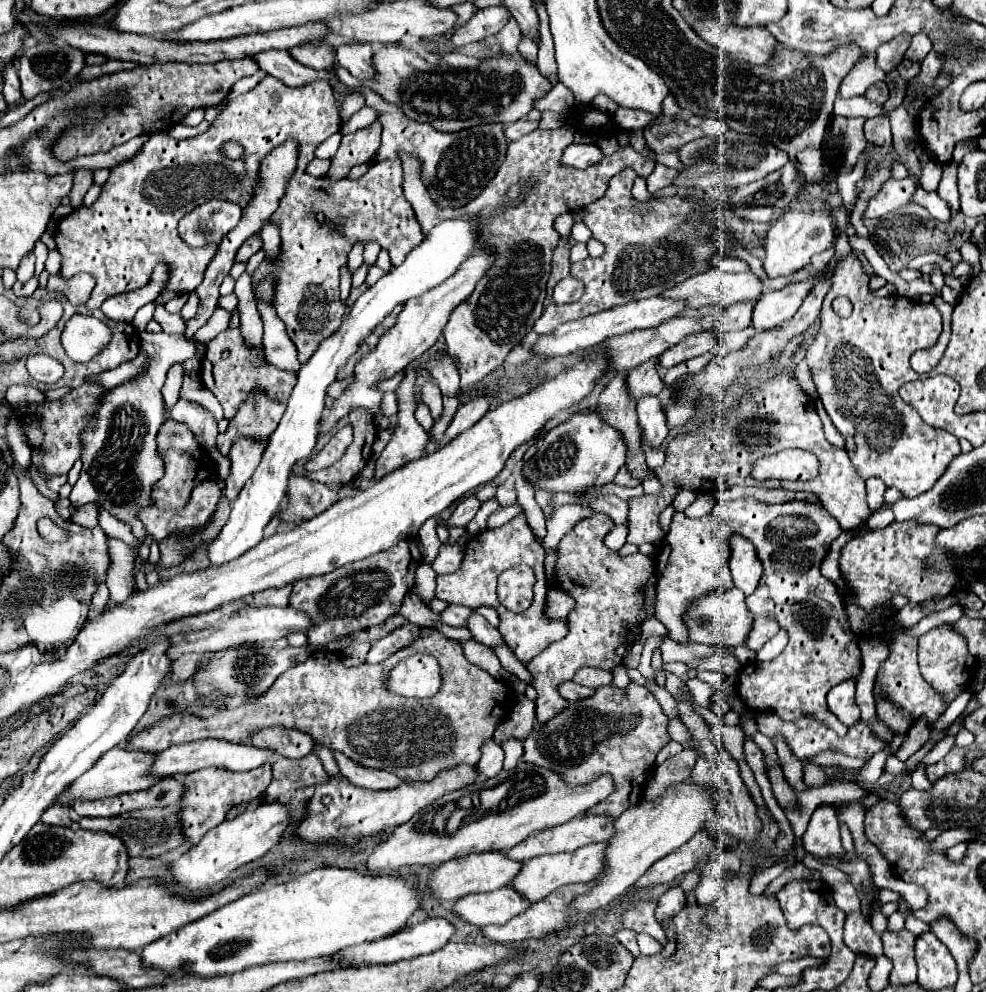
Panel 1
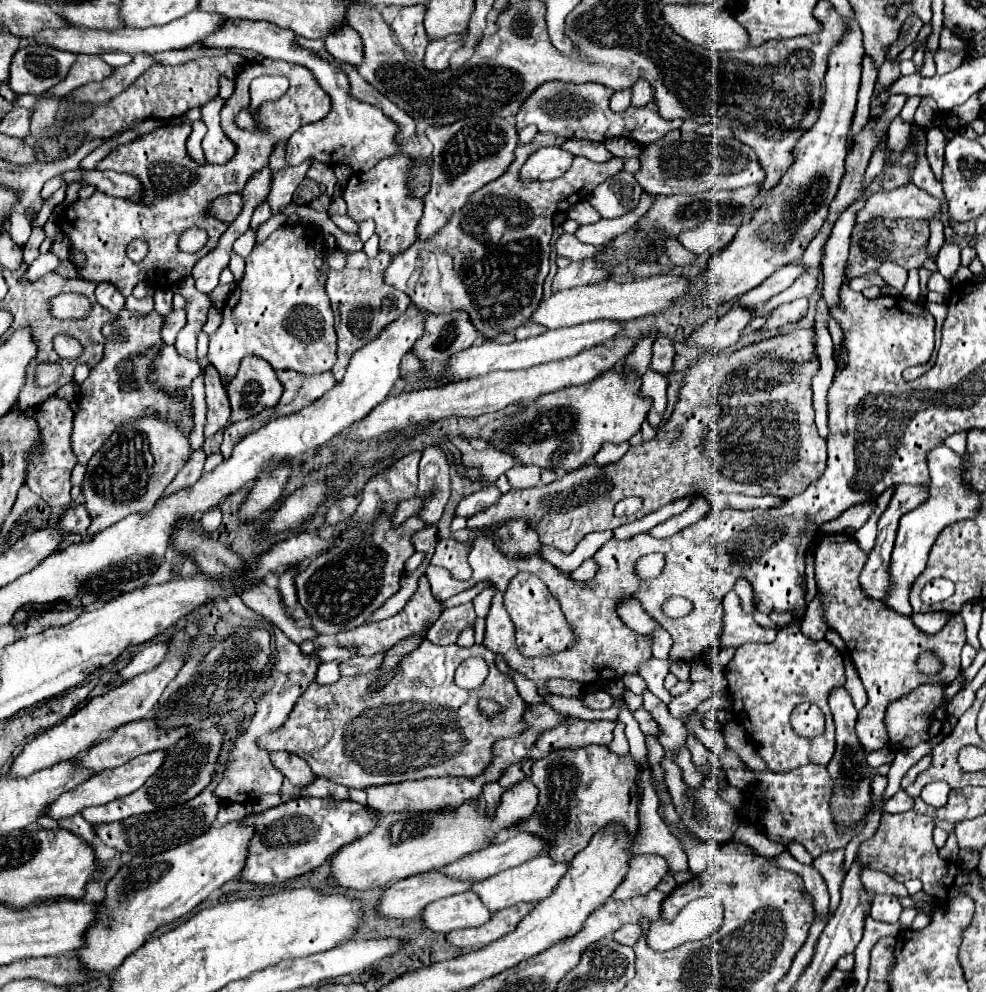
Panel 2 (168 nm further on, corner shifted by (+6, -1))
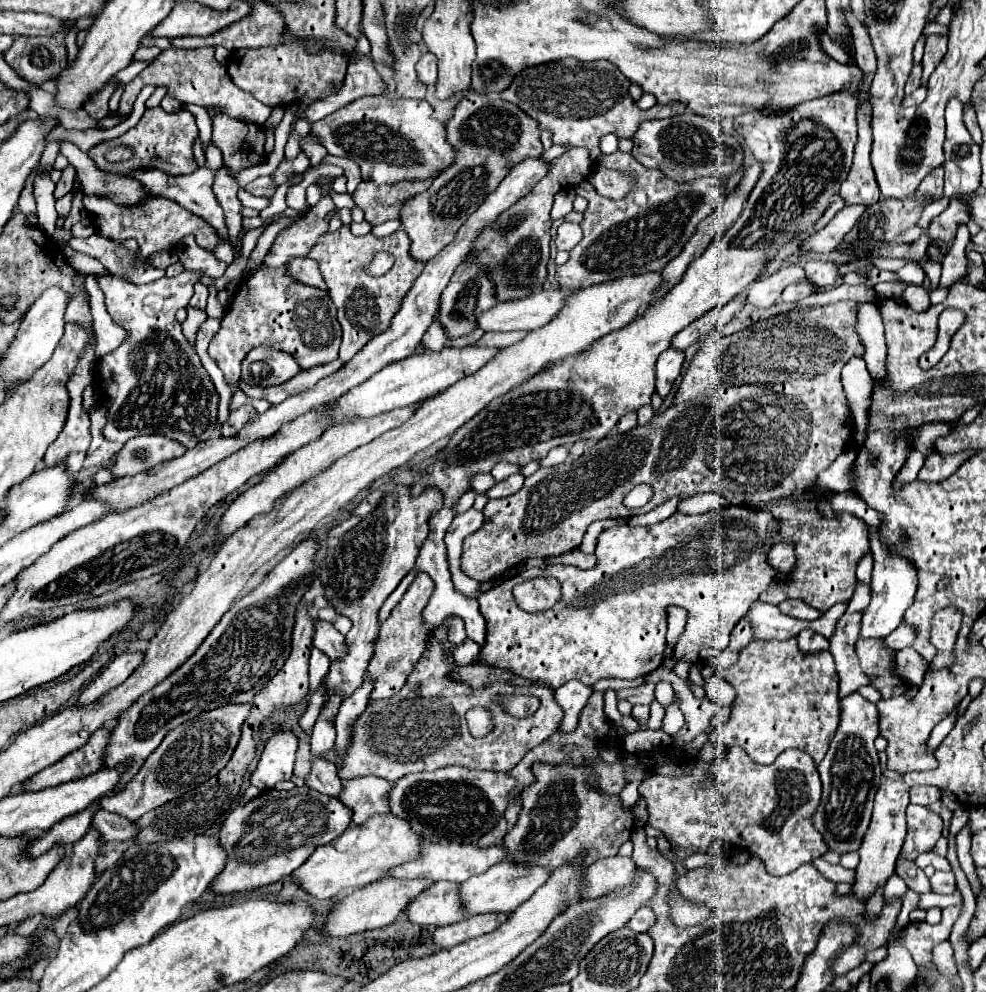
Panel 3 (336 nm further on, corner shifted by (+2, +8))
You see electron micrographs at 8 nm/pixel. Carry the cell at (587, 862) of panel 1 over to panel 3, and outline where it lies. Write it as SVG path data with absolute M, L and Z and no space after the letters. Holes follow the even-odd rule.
M504 859L490 867L484 875L474 875L464 883L458 883L458 895L462 901L462 909L470 915L478 913L512 913L520 907L540 885L550 877L542 867L514 867L510 859Z

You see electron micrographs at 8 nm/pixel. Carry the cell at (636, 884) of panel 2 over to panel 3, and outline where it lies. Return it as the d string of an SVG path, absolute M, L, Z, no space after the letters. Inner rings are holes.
M608 857L598 859L586 869L584 875L584 897L600 897L608 895L608 891L614 891L616 887L628 887L632 883L636 863L630 857Z

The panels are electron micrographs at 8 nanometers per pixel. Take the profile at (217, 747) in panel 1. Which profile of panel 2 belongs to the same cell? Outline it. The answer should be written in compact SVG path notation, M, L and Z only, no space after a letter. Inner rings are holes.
M156 750L156 752L148 752L148 754L140 754L134 760L130 760L128 764L122 764L120 768L114 770L106 770L100 776L94 776L92 780L88 780L88 784L80 784L80 788L74 788L72 792L66 792L64 796L60 796L60 800L56 800L56 804L52 804L52 808L48 808L48 814L58 820L64 816L72 816L76 812L80 812L86 806L100 806L106 802L112 802L116 798L128 796L134 790L138 790L166 760L166 750Z

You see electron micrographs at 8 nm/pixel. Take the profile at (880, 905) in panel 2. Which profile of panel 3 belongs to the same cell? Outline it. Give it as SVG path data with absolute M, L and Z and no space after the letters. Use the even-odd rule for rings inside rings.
M890 875L888 881L886 881L886 885L884 885L884 895L886 895L886 897L892 897L892 895L900 895L900 897L904 897L906 889L908 889L906 883L904 883L898 875Z

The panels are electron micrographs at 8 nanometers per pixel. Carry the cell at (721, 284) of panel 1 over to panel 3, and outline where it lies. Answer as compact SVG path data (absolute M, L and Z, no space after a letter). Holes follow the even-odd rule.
M544 289L524 299L500 301L492 309L476 317L476 327L482 331L534 331L562 309L564 299L572 291Z

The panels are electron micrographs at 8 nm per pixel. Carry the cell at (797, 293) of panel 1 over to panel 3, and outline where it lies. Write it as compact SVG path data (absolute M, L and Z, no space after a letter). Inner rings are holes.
M808 261L804 265L806 269L806 277L814 283L814 285L822 285L822 287L834 287L838 281L838 265L830 263L830 261Z

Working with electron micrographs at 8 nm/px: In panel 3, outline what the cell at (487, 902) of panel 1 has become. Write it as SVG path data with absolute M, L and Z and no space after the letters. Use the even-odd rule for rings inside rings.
M432 883L420 895L416 895L404 915L416 925L452 925L464 919L464 911L460 911L460 899L456 895L458 883Z

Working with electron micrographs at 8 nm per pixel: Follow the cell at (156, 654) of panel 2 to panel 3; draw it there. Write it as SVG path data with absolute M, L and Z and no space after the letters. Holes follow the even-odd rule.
M140 651L122 653L120 657L116 657L112 663L108 663L108 667L104 667L98 673L96 681L92 679L92 683L80 693L80 697L74 701L74 705L78 705L78 707L92 705L100 697L104 697L108 691L122 685L128 679L128 675L134 671L134 667L140 665L140 659L142 659Z

